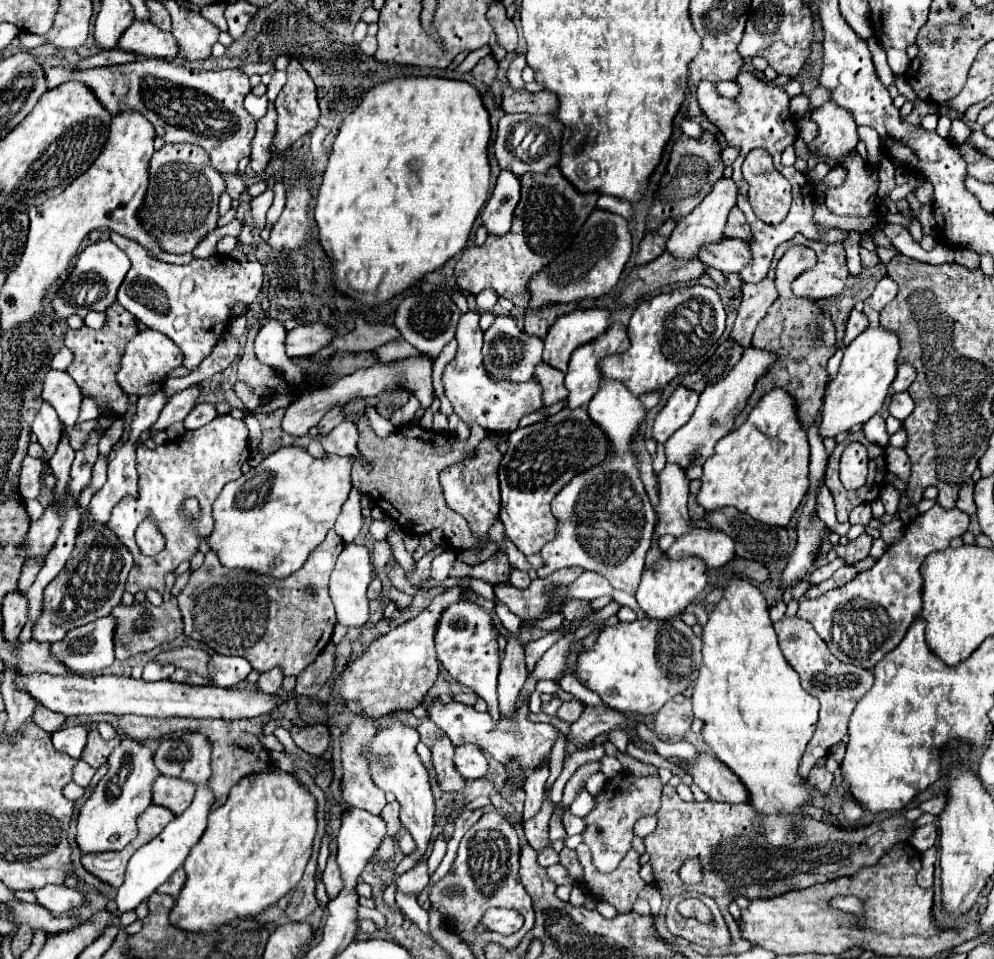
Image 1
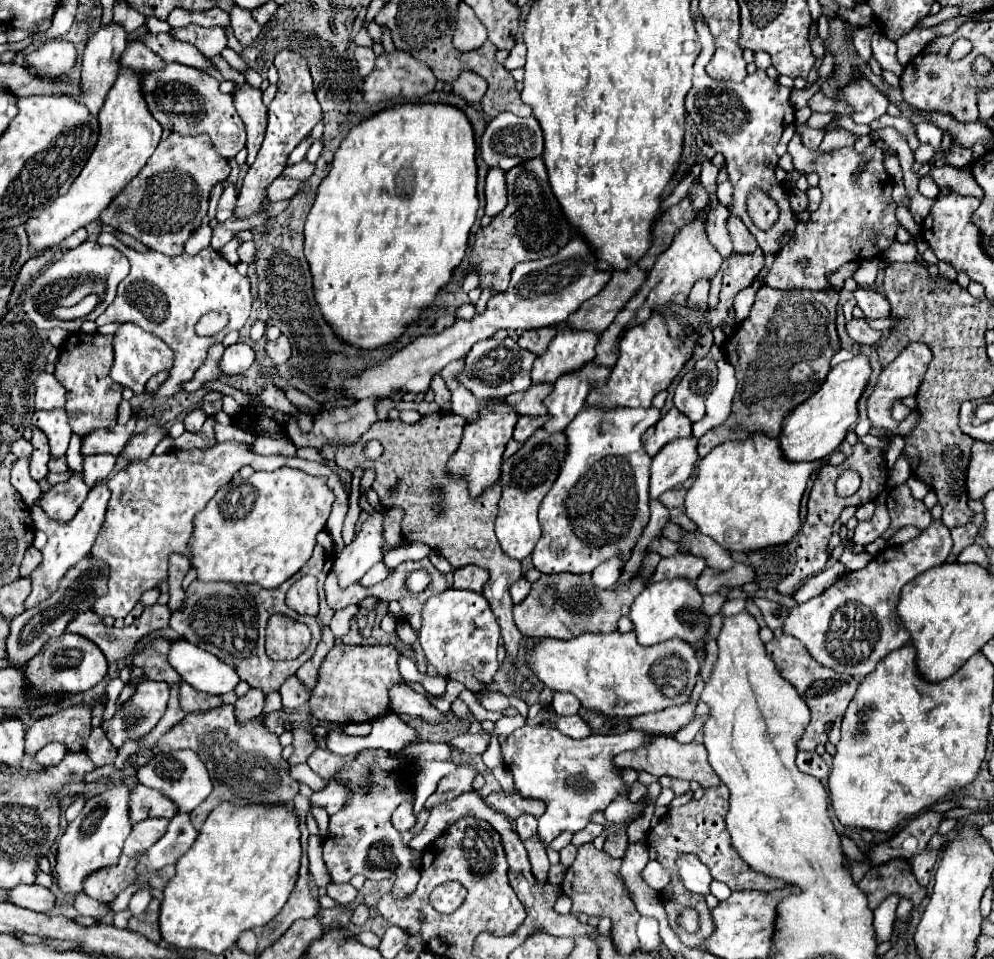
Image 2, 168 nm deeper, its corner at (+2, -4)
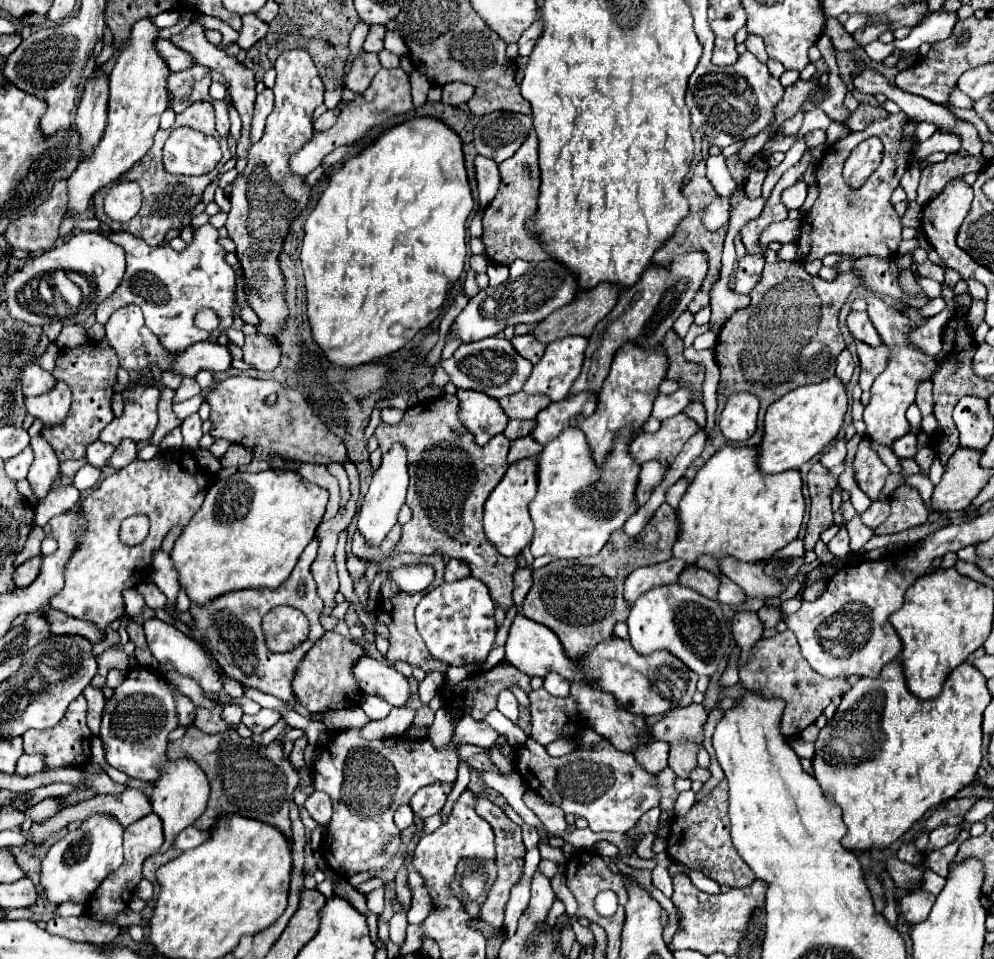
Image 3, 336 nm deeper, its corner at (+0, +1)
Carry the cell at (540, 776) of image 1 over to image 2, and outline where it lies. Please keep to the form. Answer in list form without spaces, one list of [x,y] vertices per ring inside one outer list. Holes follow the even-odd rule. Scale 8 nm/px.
[[[531,814],[519,816],[519,818],[515,820],[515,830],[517,830],[517,834],[519,834],[521,840],[533,836],[533,834],[537,832],[537,818],[531,816]]]

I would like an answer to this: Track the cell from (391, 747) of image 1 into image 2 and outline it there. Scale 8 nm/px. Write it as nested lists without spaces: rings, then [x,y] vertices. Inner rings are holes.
[[[413,800],[403,802],[395,812],[393,812],[393,826],[397,832],[409,832],[417,822],[417,816],[413,812]]]

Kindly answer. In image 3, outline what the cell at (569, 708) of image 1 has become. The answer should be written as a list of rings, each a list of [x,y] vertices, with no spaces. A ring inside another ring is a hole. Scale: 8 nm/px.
[[[547,673],[545,675],[545,689],[551,693],[551,695],[557,695],[557,697],[567,697],[569,695],[569,681],[565,681],[565,677],[561,677],[559,673]]]

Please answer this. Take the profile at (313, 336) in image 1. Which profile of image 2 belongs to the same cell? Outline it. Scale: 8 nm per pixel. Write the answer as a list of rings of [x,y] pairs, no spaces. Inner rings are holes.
[[[281,334],[275,342],[269,342],[267,344],[267,354],[271,356],[275,366],[285,364],[291,358],[291,342],[289,342],[289,338],[285,334]]]

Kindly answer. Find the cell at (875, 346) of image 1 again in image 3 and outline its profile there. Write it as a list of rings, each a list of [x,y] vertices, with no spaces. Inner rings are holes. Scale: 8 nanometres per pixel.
[[[831,377],[817,385],[793,389],[781,399],[777,399],[773,405],[769,405],[765,413],[763,439],[757,445],[759,471],[763,475],[775,475],[781,471],[799,469],[803,463],[823,453],[823,449],[837,437],[845,413],[847,413],[847,393],[837,377]]]

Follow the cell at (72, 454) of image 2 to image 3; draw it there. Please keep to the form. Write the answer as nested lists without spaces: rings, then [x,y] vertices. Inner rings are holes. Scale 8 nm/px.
[[[86,464],[80,468],[79,473],[73,477],[73,485],[75,485],[79,491],[87,491],[87,489],[95,487],[95,483],[99,481],[99,475],[101,475],[100,469]]]

